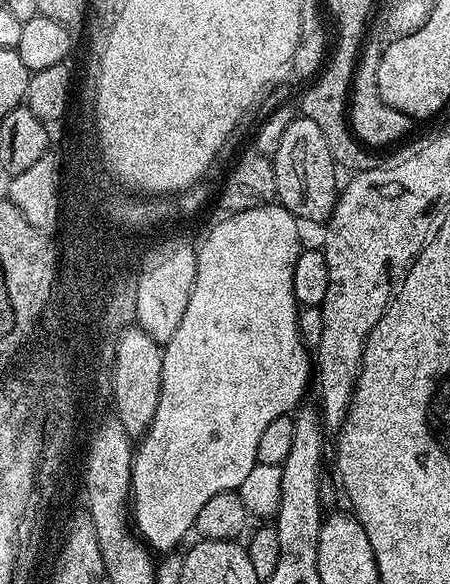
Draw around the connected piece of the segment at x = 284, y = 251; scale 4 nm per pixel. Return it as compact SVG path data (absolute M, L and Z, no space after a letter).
M272 203L270 205L262 205L261 207L253 207L252 209L246 209L240 213L232 213L224 216L224 221L219 221L211 230L207 233L207 238L203 241L203 246L198 246L197 252L199 258L197 259L197 279L195 280L195 286L193 287L193 295L189 299L189 307L185 311L185 315L181 319L180 325L177 326L177 331L173 331L173 339L169 339L163 351L163 366L161 367L161 399L157 399L157 415L153 415L153 423L149 426L146 433L142 434L140 443L138 442L137 448L133 453L133 460L131 462L131 500L129 502L129 517L133 522L133 529L136 534L141 538L144 545L148 550L154 551L159 555L167 555L175 549L183 541L183 536L188 532L189 534L195 528L195 520L197 514L200 513L201 507L205 507L205 502L209 499L213 499L213 495L221 495L222 493L230 493L232 491L238 491L241 487L241 483L245 483L245 478L249 476L249 471L253 471L253 467L257 463L257 443L261 440L261 435L265 432L265 427L269 427L269 423L273 423L273 419L278 417L286 417L292 411L300 408L303 396L307 393L307 384L312 384L313 381L313 361L309 358L308 350L303 348L303 341L299 338L299 332L297 331L297 315L299 309L297 308L297 302L293 295L293 267L297 263L301 252L301 244L299 245L299 228L301 228L300 222L288 211L284 205L278 203Z

